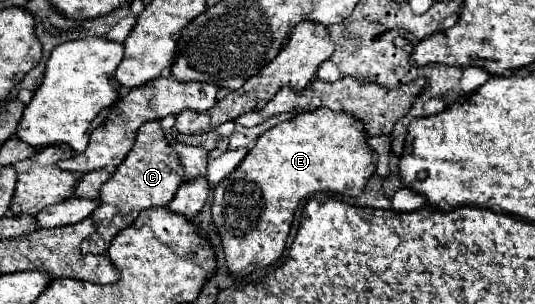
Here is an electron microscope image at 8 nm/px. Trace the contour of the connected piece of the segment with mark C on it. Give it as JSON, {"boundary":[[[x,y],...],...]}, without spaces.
{"boundary":[[[146,122],[138,130],[138,140],[130,150],[130,156],[118,166],[112,178],[102,186],[102,192],[100,192],[102,204],[92,214],[96,222],[96,234],[92,234],[82,242],[82,254],[88,254],[88,252],[104,254],[112,238],[120,230],[128,228],[142,210],[150,206],[166,206],[174,198],[182,182],[184,182],[182,164],[178,160],[178,154],[168,144],[160,122]]]}

